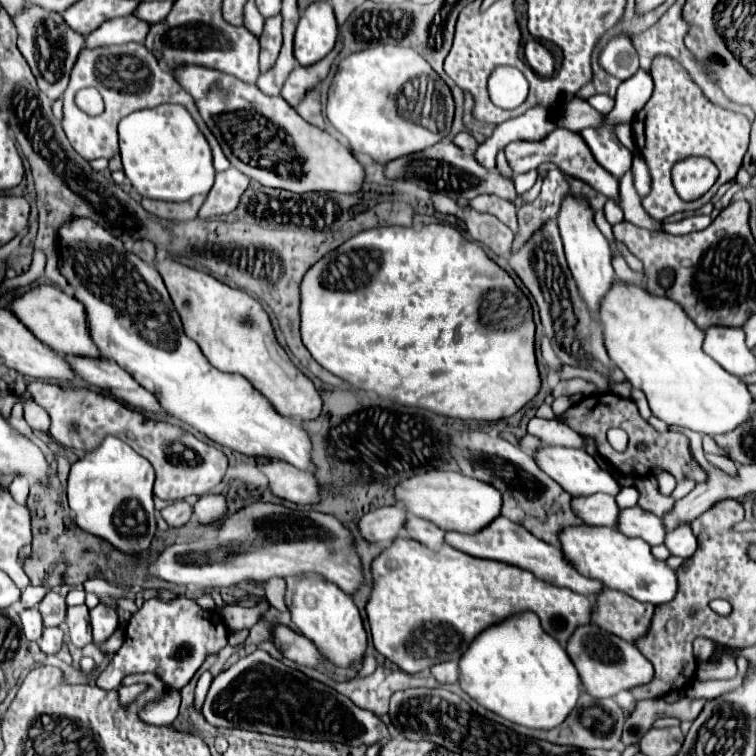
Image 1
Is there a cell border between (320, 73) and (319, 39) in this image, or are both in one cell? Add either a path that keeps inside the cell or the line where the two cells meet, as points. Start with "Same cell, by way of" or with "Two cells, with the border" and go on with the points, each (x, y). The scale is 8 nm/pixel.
Two cells, with the border (298, 65), (312, 66), (316, 65), (319, 60), (323, 60), (329, 52), (333, 51), (339, 34)

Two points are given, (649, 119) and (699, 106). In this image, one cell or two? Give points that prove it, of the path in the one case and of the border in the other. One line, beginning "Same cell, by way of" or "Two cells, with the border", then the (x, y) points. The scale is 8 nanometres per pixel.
Same cell, by way of (662, 124), (675, 123), (697, 124)

